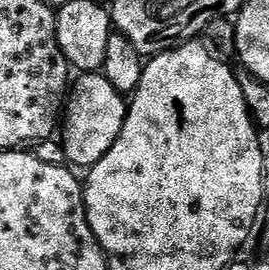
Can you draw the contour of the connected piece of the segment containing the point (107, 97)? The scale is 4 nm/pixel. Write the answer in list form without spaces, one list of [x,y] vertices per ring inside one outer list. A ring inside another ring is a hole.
[[[83,73],[78,78],[76,83],[74,80],[70,84],[65,100],[65,114],[61,119],[61,142],[66,162],[72,168],[90,169],[97,161],[101,161],[101,157],[105,157],[105,153],[109,153],[109,149],[113,149],[117,137],[123,132],[129,103],[122,93],[109,85],[102,73]]]

